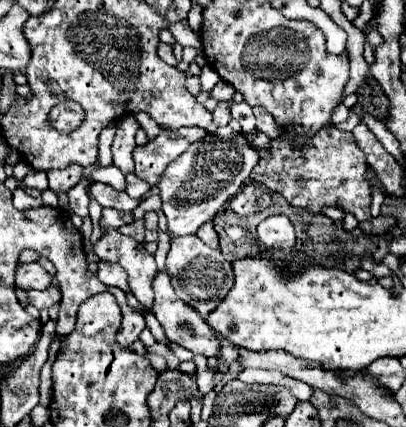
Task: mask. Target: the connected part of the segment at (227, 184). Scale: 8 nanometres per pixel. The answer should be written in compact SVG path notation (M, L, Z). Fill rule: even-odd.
M207 135L171 161L157 183L159 197L163 201L161 209L167 217L167 235L171 239L195 235L199 225L203 225L207 219L213 219L219 207L223 207L225 201L235 197L237 191L245 187L257 161L257 151L251 145L239 145L217 135Z

